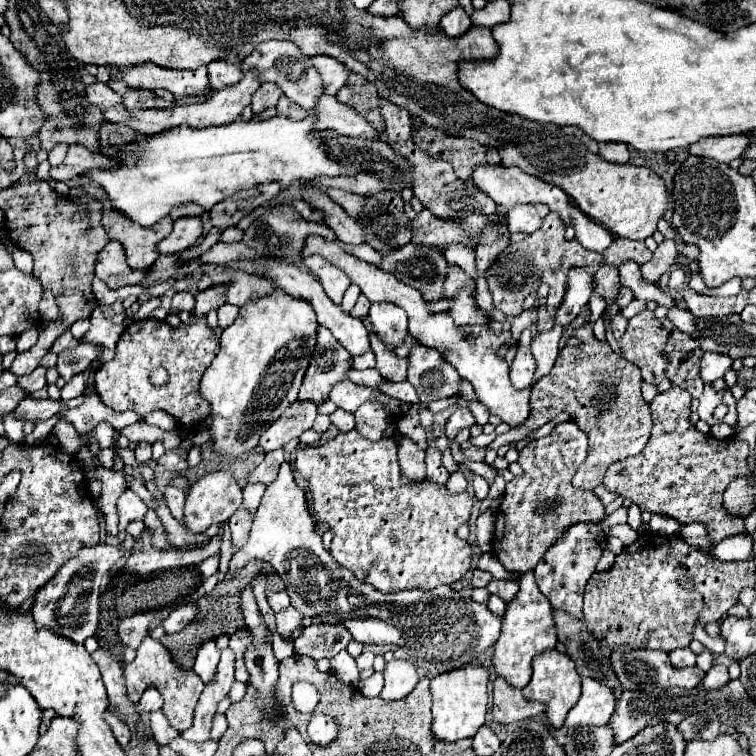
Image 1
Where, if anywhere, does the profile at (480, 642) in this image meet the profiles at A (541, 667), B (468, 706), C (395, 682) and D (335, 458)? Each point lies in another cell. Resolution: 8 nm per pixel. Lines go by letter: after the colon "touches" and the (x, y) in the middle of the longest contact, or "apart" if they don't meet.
A: apart
B: touches (457, 668)
C: touches (414, 664)
D: touches (377, 588)

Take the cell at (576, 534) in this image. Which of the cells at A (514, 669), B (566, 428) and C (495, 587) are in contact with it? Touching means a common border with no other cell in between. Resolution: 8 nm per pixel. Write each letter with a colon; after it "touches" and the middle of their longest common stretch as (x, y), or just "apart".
A: touches (541, 592)
B: touches (560, 538)
C: apart

